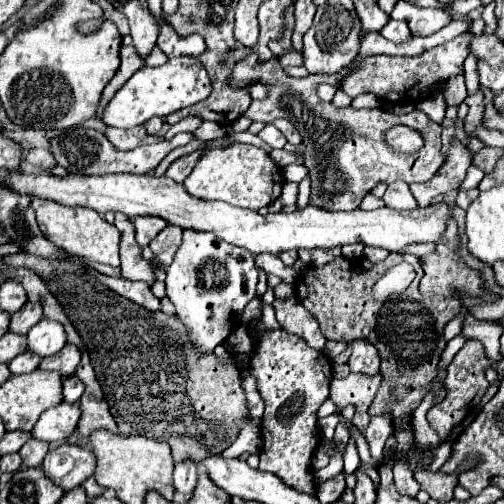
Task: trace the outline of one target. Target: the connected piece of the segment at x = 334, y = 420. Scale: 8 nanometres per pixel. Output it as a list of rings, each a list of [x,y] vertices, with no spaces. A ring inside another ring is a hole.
[[[331,414],[331,416],[327,416],[327,418],[321,418],[321,420],[319,420],[319,430],[321,430],[321,436],[323,436],[327,442],[333,438],[337,424],[339,424],[337,414]]]

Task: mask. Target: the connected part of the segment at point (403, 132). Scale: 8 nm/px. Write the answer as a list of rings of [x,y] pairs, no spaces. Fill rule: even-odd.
[[[395,126],[395,128],[387,130],[385,138],[399,152],[415,152],[423,146],[421,134],[413,128],[407,128],[407,126]]]

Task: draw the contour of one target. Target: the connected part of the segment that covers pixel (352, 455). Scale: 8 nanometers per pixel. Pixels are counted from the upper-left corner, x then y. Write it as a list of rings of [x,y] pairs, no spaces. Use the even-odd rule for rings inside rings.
[[[349,437],[345,453],[343,456],[344,468],[343,471],[346,474],[353,474],[360,464],[360,458],[356,448],[354,438]]]

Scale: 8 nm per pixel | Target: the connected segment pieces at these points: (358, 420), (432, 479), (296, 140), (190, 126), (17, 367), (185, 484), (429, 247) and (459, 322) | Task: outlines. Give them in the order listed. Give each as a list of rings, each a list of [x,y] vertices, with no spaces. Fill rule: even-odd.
[[[351,373],[343,379],[333,378],[330,383],[330,399],[337,406],[355,406],[353,424],[357,430],[365,430],[369,424],[369,404],[381,386],[381,376],[363,376]]]
[[[457,468],[453,474],[443,472],[417,472],[415,480],[421,484],[421,490],[425,490],[433,500],[447,502],[453,498],[453,488],[458,484],[458,476],[461,470]]]
[[[279,118],[279,120],[275,120],[275,122],[273,122],[273,126],[275,126],[275,128],[279,128],[279,130],[283,132],[283,136],[287,138],[287,142],[289,142],[289,144],[293,144],[293,146],[299,146],[299,144],[301,144],[301,136],[299,136],[299,132],[295,130],[295,126],[293,126],[289,120]]]
[[[189,116],[189,118],[183,118],[181,122],[177,122],[177,124],[173,124],[169,130],[167,130],[167,134],[163,136],[165,140],[171,140],[175,134],[179,134],[179,132],[193,132],[197,126],[201,124],[201,120],[199,118],[195,118],[195,116]]]
[[[25,350],[23,354],[19,354],[17,358],[13,358],[13,360],[9,362],[9,370],[11,370],[11,374],[27,374],[27,372],[37,370],[39,362],[41,362],[39,356],[35,356],[33,352]]]
[[[183,460],[183,462],[175,464],[175,472],[173,472],[175,490],[181,496],[189,494],[197,484],[197,474],[199,474],[199,464],[193,460]]]
[[[411,244],[411,246],[407,246],[407,248],[401,248],[399,254],[415,254],[417,258],[423,258],[423,256],[431,254],[433,250],[435,250],[433,244]]]
[[[459,314],[459,316],[456,316],[447,324],[443,331],[443,338],[445,338],[445,341],[449,341],[457,334],[461,333],[461,328],[463,328],[463,314]]]

